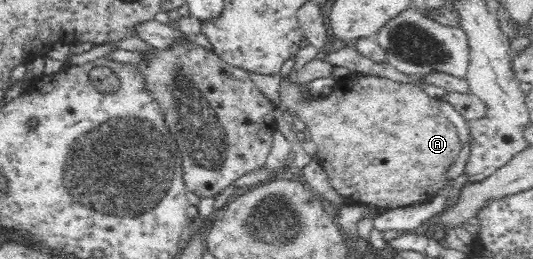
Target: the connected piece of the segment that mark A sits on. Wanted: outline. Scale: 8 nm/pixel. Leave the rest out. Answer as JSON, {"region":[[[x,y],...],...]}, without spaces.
{"region":[[[350,75],[338,81],[329,97],[315,98],[302,95],[302,85],[282,78],[279,105],[287,108],[309,129],[315,142],[317,161],[323,166],[330,185],[348,202],[360,202],[372,207],[389,209],[425,204],[452,183],[443,179],[447,169],[459,155],[462,145],[453,123],[442,114],[442,100],[430,97],[417,84],[397,83],[387,77]]]}

